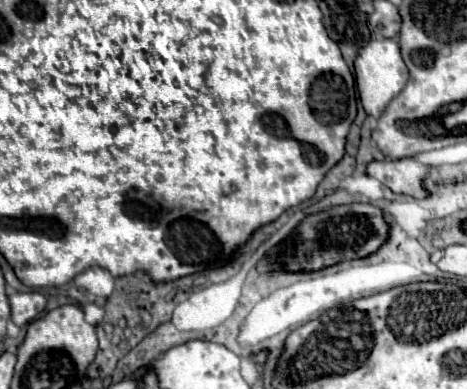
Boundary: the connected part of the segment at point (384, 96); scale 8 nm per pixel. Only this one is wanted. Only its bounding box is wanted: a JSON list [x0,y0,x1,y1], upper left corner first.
[354,39,408,117]

